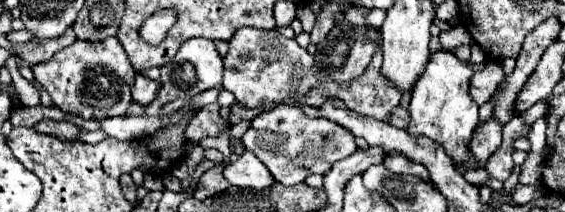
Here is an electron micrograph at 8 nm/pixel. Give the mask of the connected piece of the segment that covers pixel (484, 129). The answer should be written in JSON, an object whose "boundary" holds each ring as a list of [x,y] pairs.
{"boundary":[[[489,118],[475,128],[469,146],[479,162],[487,162],[487,158],[499,148],[499,144],[501,144],[501,126],[499,122],[495,122],[495,118]]]}

